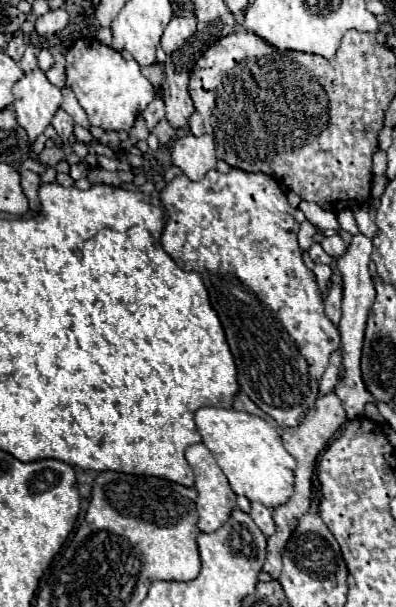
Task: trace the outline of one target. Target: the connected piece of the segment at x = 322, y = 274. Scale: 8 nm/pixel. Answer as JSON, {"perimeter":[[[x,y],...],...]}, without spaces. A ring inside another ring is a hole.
{"perimeter":[[[313,266],[313,272],[315,272],[315,276],[317,276],[317,284],[319,284],[319,288],[321,288],[321,298],[325,298],[327,296],[327,282],[329,282],[329,278],[331,278],[331,268],[329,266]]]}

